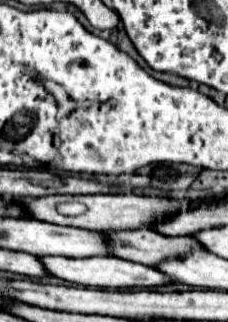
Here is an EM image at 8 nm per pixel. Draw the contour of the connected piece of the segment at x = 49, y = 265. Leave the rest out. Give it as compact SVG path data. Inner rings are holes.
M40 257L40 263L44 263L44 269L48 275L58 277L62 281L82 285L82 287L98 287L98 289L124 289L124 287L156 287L166 285L168 277L154 267L146 267L140 263L124 261L118 257L88 257L88 259L70 259L70 257Z

